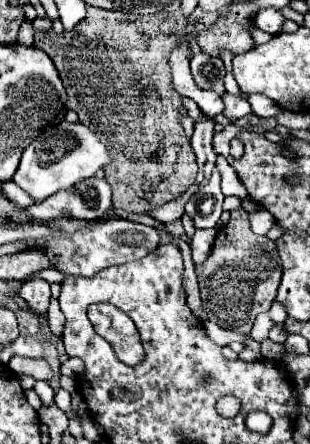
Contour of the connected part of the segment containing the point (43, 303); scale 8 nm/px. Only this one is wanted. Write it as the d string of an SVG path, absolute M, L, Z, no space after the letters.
M41 278L29 280L29 282L23 284L18 292L37 318L47 318L51 292L49 292L49 284L45 280L41 280Z

